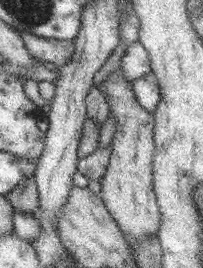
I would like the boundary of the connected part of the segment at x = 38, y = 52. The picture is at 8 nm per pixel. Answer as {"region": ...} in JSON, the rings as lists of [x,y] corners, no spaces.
{"region":[[[20,33],[26,50],[38,61],[52,62],[57,68],[68,62],[73,52],[73,41],[42,38],[32,33]]]}

